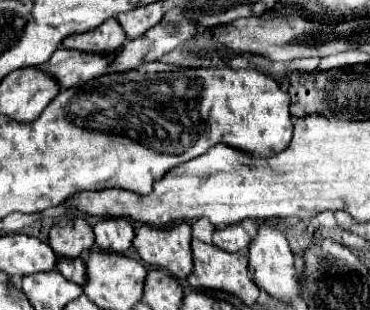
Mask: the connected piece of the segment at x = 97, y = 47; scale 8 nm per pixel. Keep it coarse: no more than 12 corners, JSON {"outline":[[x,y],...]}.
{"outline":[[116,19],[66,37],[62,47],[112,53],[126,41]]}

